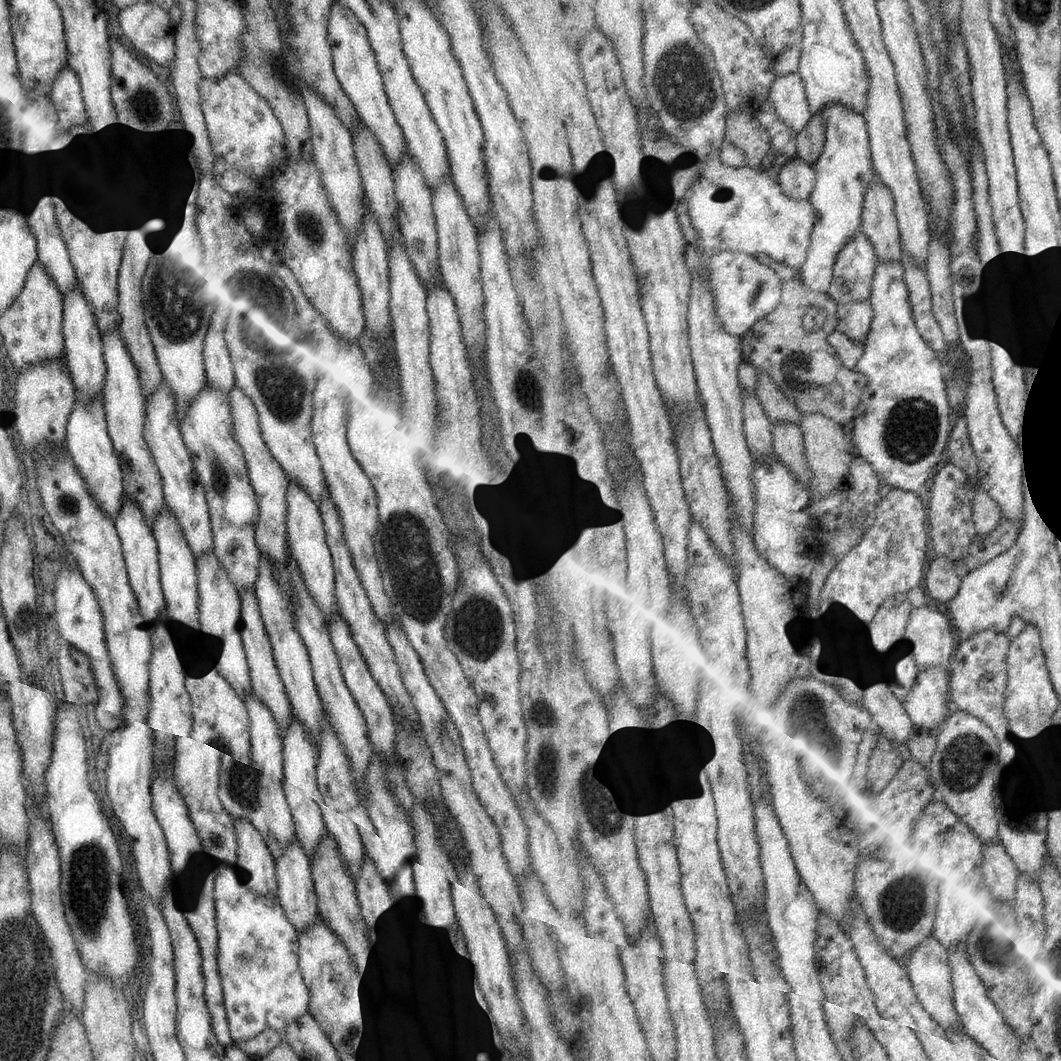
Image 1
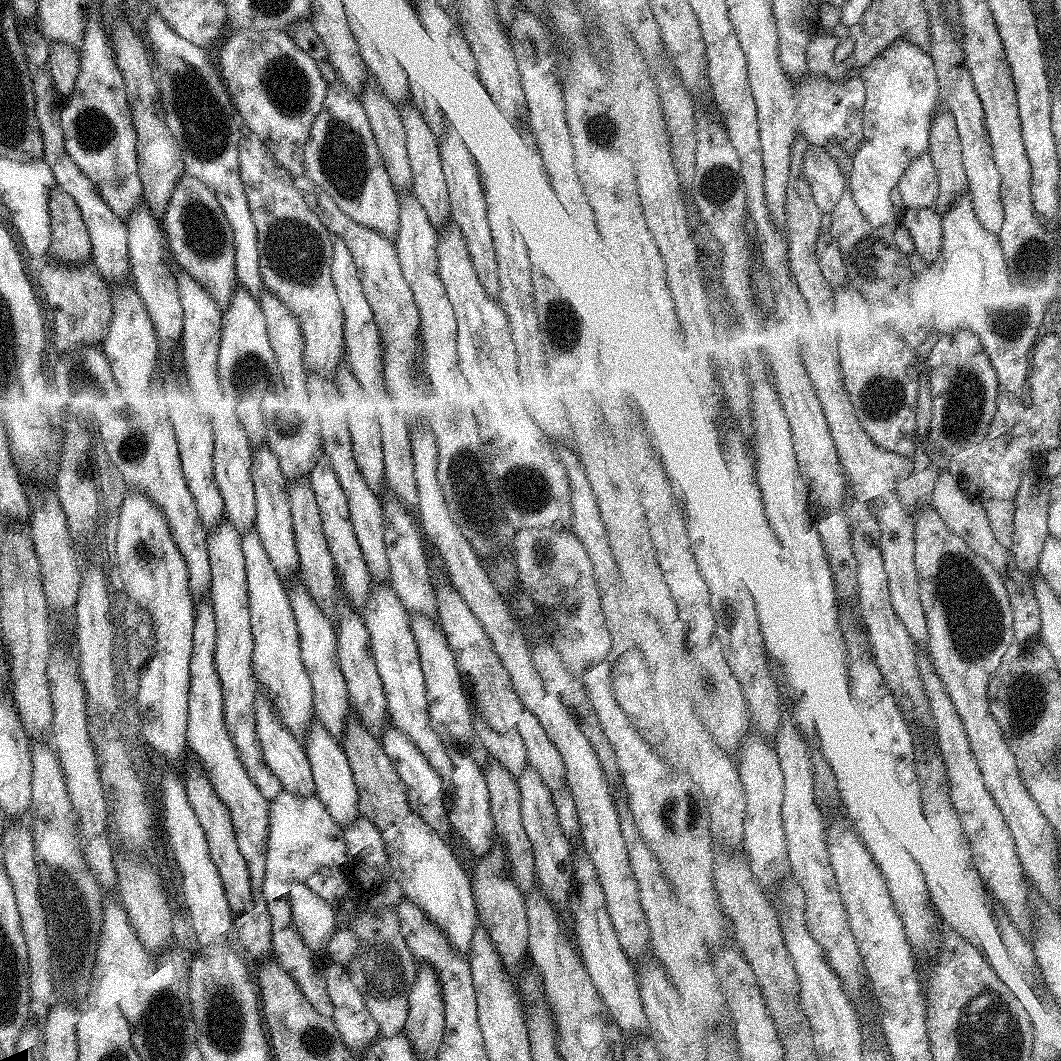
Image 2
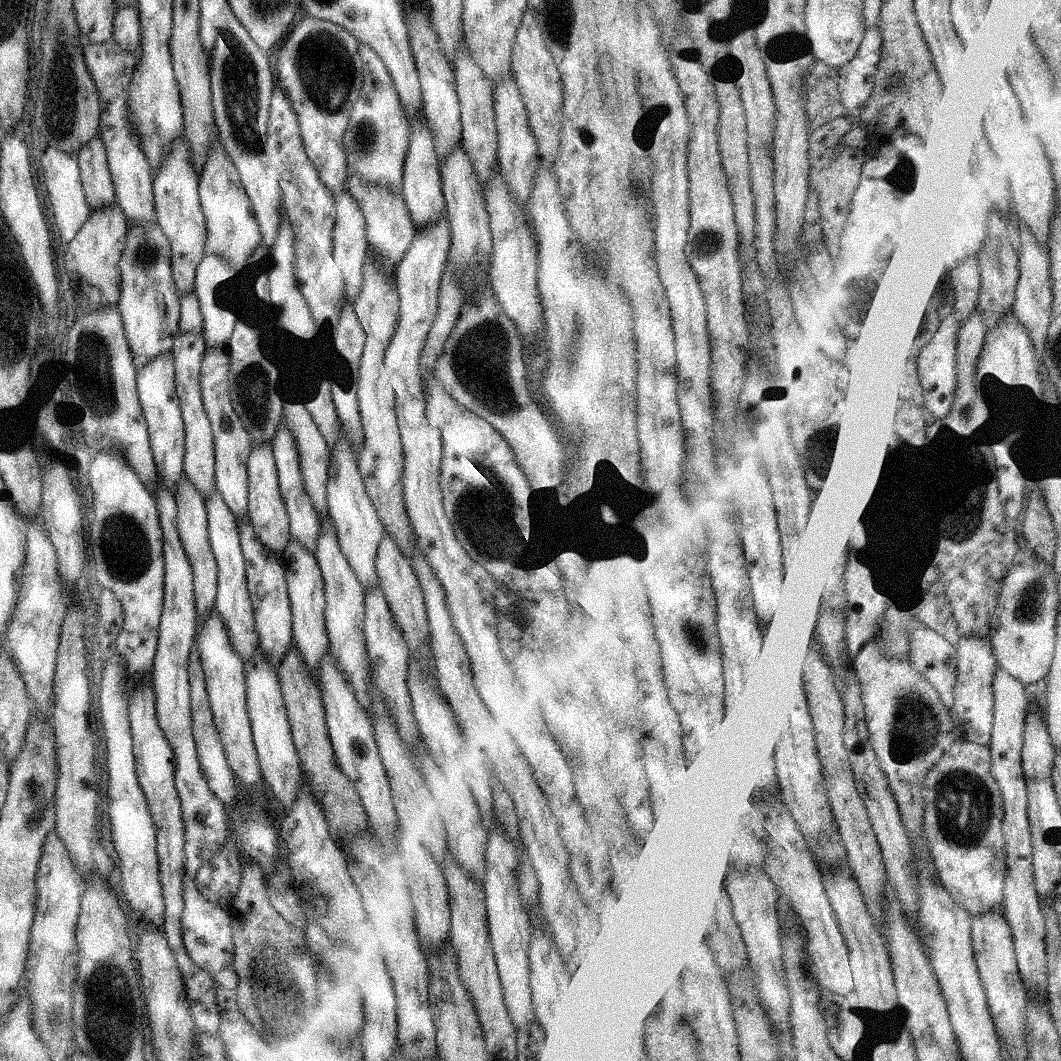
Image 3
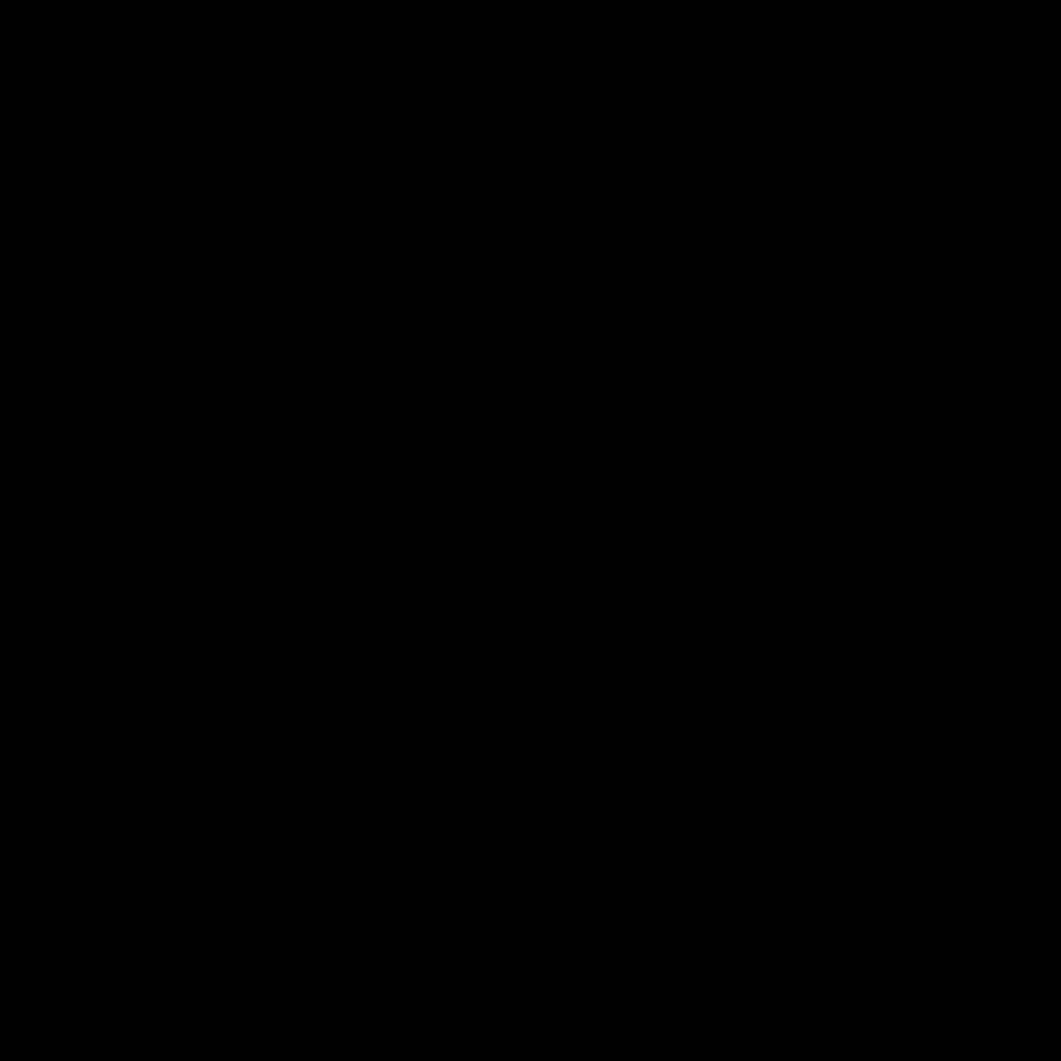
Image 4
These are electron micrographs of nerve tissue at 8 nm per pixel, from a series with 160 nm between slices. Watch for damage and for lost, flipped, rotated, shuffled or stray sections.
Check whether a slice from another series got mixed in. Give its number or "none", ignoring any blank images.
none

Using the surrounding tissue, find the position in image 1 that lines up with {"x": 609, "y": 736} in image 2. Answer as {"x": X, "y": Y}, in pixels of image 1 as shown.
{"x": 495, "y": 833}

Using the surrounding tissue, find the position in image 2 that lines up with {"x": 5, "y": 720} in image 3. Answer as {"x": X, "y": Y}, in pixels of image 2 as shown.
{"x": 39, "y": 747}

